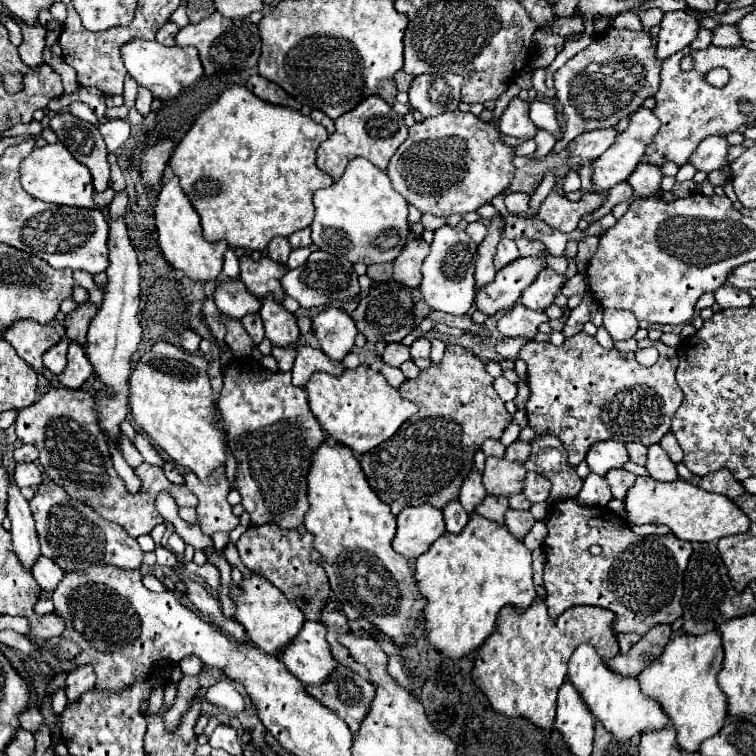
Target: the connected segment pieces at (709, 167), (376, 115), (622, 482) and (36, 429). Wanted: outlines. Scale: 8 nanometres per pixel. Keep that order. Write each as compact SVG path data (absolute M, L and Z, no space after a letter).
M706 138L698 144L698 148L692 152L690 156L690 164L696 170L704 170L704 172L712 172L716 168L726 166L726 154L728 154L730 144L724 138Z
M370 96L354 110L342 114L336 120L336 132L330 134L328 140L324 140L318 148L318 166L324 172L328 172L334 180L342 176L346 164L356 156L362 156L370 160L374 166L378 166L380 170L386 170L388 160L394 156L394 152L406 140L406 136L408 136L408 128L404 124L404 118L396 114L392 106L388 106L382 98Z
M610 470L606 474L606 480L610 482L610 488L612 488L612 494L616 500L624 500L626 492L634 486L636 482L636 474L628 472L628 470Z
M54 388L50 392L46 392L38 402L34 402L32 406L28 408L22 408L18 410L18 416L16 416L16 436L18 440L26 442L26 444L34 444L40 452L40 464L44 466L46 474L50 476L52 482L56 482L58 486L62 486L72 498L80 500L80 502L86 502L88 506L92 506L98 514L102 514L106 520L112 520L116 524L120 524L132 538L138 538L140 534L150 534L152 528L156 524L162 524L162 516L156 512L154 508L154 498L158 496L160 490L168 490L174 500L178 502L178 506L196 506L198 500L196 496L186 488L186 486L176 486L172 482L168 482L168 478L164 476L164 470L158 468L158 466L150 466L146 462L142 462L138 468L136 468L136 476L142 480L142 492L132 496L128 494L122 478L116 474L114 466L112 466L112 458L110 458L110 452L108 452L108 444L106 440L102 438L102 432L98 428L98 416L94 412L94 396L84 392L84 390L68 390L68 388Z

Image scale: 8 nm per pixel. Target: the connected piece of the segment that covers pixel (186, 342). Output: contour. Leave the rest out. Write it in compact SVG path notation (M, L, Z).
M184 330L182 336L180 336L180 346L186 350L186 352L196 352L198 350L198 344L200 344L200 336L192 330Z

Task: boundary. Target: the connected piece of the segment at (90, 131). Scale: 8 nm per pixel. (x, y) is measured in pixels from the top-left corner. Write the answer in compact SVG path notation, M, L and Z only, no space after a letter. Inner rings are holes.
M54 114L50 118L50 128L72 152L72 156L90 170L94 192L104 192L110 180L110 166L106 162L108 150L98 132L98 126L72 118L70 114Z

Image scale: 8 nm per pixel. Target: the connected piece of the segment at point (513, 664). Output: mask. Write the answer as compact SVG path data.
M538 600L526 612L504 606L494 636L490 636L476 654L472 680L496 712L510 718L526 718L546 732L548 738L554 728L556 694L566 680L568 660L578 644L592 644L604 660L618 654L612 620L614 614L598 606L568 608L558 620L552 620L546 604L540 604Z

